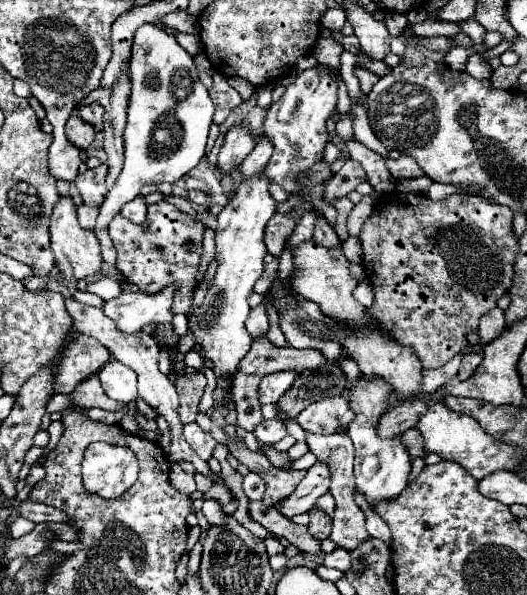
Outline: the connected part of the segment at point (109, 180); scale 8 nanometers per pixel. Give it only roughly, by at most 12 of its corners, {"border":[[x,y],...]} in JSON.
{"border":[[130,76],[112,88],[90,93],[84,102],[104,106],[102,132],[108,154],[106,186],[116,184],[124,162],[122,130],[130,98]]}

